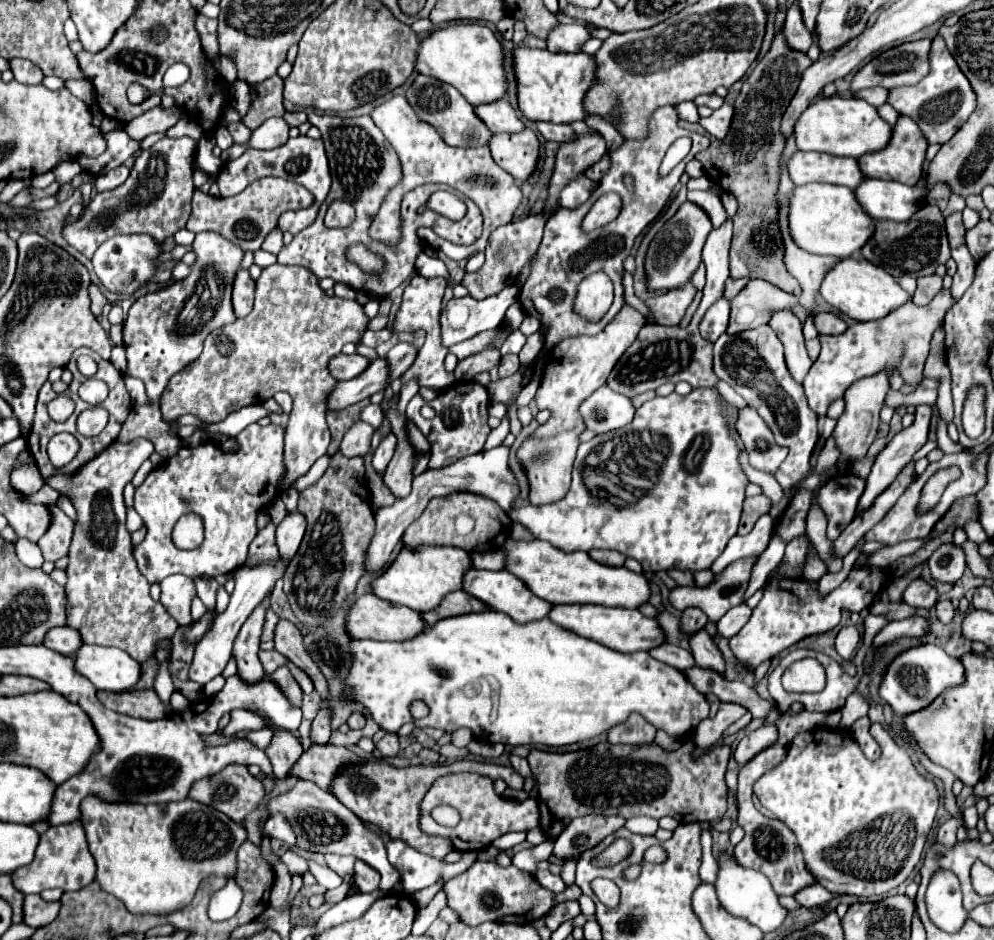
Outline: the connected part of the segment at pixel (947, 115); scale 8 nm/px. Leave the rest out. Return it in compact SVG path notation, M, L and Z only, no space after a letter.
M936 37L932 41L932 51L930 51L930 73L916 85L908 87L898 87L890 89L886 103L890 103L898 113L908 115L916 121L920 127L924 139L930 143L946 143L950 137L964 125L964 121L970 117L970 113L976 107L976 95L972 93L972 87L964 73L960 73L954 57L948 53L948 47L944 45L942 37Z

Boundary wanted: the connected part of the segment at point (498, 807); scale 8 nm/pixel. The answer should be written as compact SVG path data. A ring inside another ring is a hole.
M458 773L458 775L444 775L434 781L430 791L426 793L424 801L420 803L420 809L424 817L420 819L420 827L426 833L440 833L442 837L450 837L454 847L458 849L458 839L472 851L480 851L488 847L494 839L508 833L508 831L528 831L539 825L540 811L536 799L524 799L524 801L510 801L506 797L500 797L494 787L492 779L476 773ZM438 805L450 805L460 813L460 823L454 829L438 825L430 811Z

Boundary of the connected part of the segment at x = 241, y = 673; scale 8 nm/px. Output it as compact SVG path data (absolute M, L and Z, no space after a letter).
M266 599L262 605L256 607L256 613L252 613L252 617L248 617L248 621L242 625L232 649L232 657L236 659L236 665L238 665L238 677L250 685L266 677L258 661L258 647L260 647L260 629L264 621L264 609L268 609L268 605L270 605L270 599Z

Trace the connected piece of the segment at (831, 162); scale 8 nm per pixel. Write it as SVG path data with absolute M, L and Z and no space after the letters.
M796 151L788 159L786 169L794 185L830 183L830 185L844 185L856 189L856 185L864 181L864 175L860 173L856 159L832 157L828 153Z

